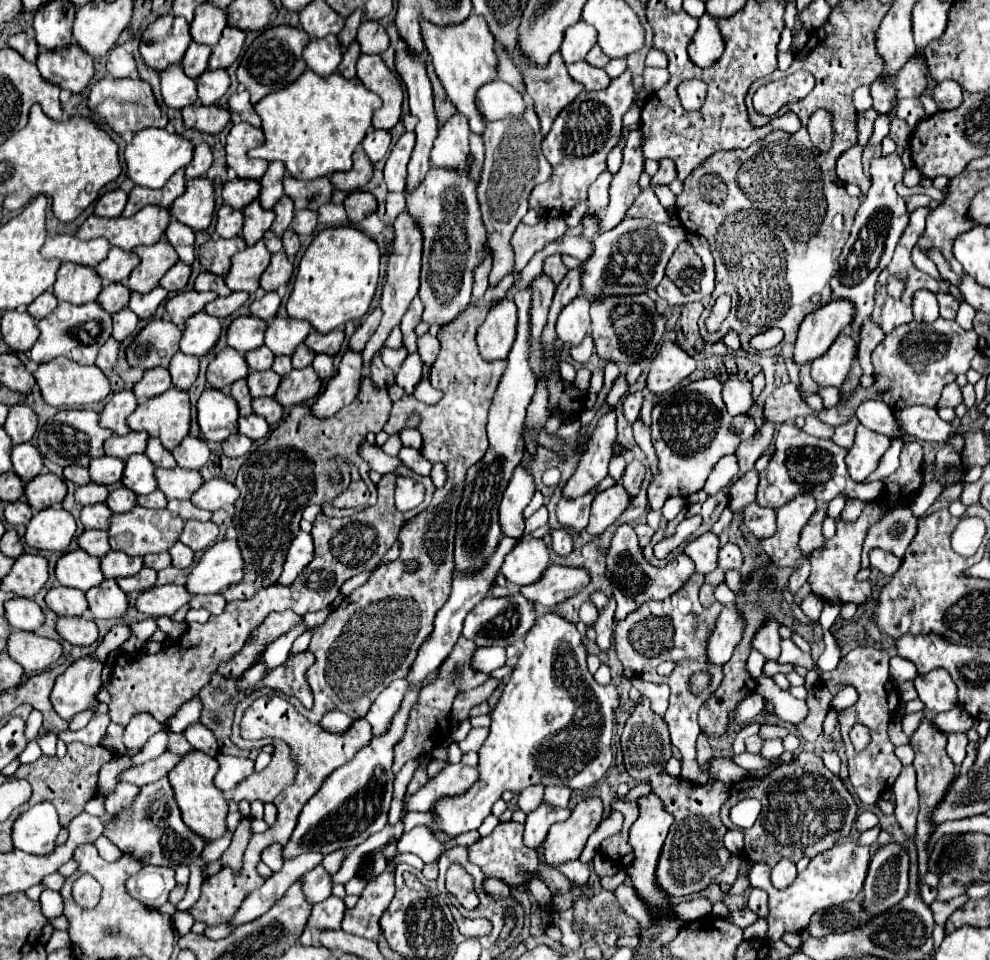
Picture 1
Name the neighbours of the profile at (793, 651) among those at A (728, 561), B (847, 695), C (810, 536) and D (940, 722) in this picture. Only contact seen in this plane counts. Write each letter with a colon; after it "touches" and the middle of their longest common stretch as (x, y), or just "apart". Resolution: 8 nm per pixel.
A: apart
B: apart
C: apart
D: apart

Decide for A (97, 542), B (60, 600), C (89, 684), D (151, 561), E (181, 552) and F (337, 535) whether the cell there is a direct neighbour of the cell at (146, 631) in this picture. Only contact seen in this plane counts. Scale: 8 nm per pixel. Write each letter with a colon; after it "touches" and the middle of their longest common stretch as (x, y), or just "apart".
A: apart
B: apart
C: apart
D: apart
E: apart
F: touches (131, 652)

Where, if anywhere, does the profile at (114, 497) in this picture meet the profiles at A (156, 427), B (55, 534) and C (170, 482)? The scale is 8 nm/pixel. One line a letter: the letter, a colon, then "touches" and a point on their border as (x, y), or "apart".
A: apart
B: apart
C: apart

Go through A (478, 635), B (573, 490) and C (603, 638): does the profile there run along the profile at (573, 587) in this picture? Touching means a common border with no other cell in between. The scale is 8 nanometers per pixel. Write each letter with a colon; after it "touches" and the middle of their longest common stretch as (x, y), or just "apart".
A: touches (525, 596)
B: apart
C: apart

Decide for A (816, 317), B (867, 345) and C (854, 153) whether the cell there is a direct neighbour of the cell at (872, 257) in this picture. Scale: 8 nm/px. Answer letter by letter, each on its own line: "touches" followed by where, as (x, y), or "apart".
A: touches (850, 304)
B: touches (859, 330)
C: touches (869, 185)

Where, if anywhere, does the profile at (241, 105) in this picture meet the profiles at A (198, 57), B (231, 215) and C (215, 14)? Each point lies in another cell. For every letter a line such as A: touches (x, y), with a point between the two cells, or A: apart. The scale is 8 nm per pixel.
A: apart
B: apart
C: apart

